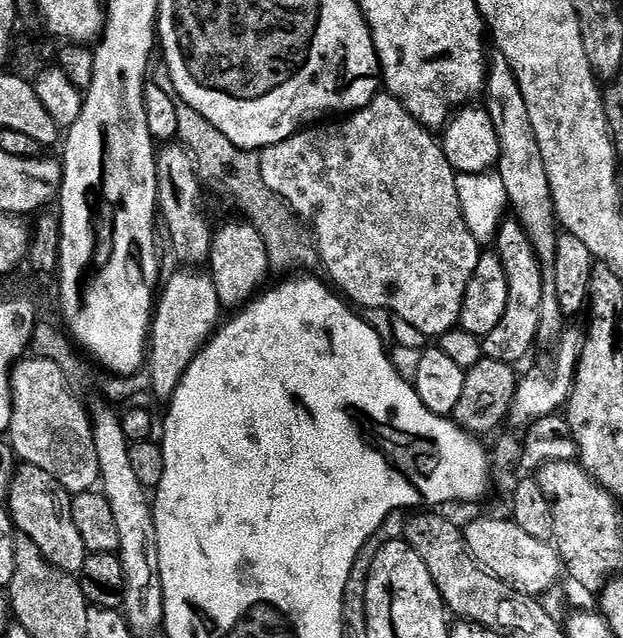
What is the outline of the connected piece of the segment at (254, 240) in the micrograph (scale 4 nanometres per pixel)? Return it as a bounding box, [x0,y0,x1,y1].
[208,220,270,308]

